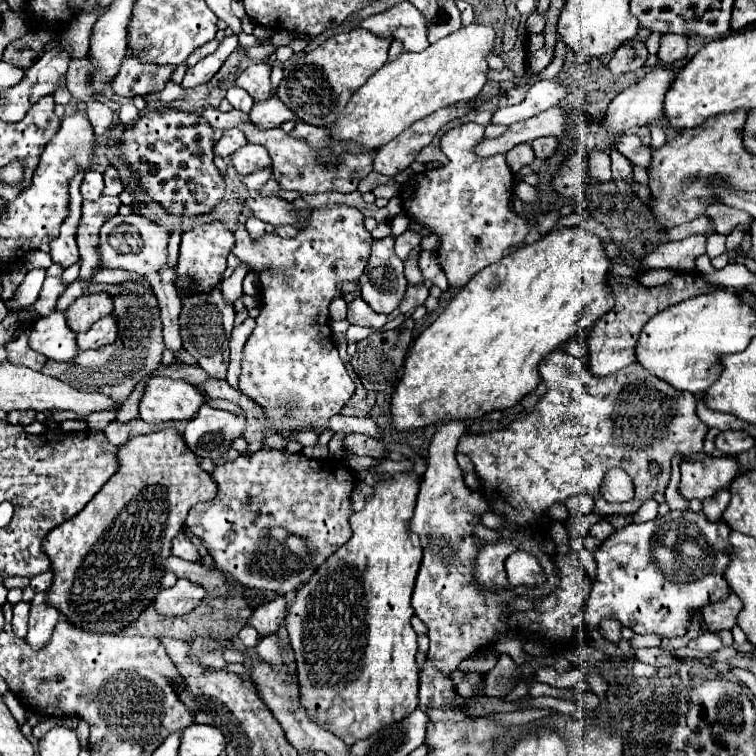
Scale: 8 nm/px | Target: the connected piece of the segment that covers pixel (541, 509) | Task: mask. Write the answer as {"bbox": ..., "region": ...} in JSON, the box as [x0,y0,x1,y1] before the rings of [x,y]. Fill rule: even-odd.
{"bbox":[458,350,708,598],"region":[[[560,350],[550,352],[540,362],[540,376],[548,390],[526,418],[514,420],[506,430],[500,430],[500,432],[464,434],[458,442],[458,452],[466,454],[474,462],[476,472],[482,478],[484,488],[488,490],[484,494],[486,494],[486,500],[490,502],[492,512],[500,514],[508,522],[508,528],[500,530],[502,540],[482,546],[478,550],[474,576],[482,586],[494,586],[494,588],[510,586],[506,570],[504,570],[504,562],[512,552],[524,550],[540,562],[540,566],[544,570],[544,582],[540,586],[518,586],[518,588],[514,588],[516,594],[522,594],[528,598],[548,596],[550,592],[554,592],[560,578],[558,578],[558,570],[552,562],[552,556],[540,552],[540,544],[534,538],[534,534],[540,532],[540,528],[544,524],[542,520],[552,504],[566,502],[572,494],[586,492],[594,498],[594,502],[596,502],[594,512],[600,516],[634,514],[648,498],[652,498],[652,494],[666,490],[666,486],[670,482],[670,460],[674,454],[688,456],[688,454],[698,454],[702,450],[708,426],[696,414],[696,396],[694,394],[672,390],[670,384],[658,380],[648,370],[644,370],[640,364],[622,368],[618,374],[614,374],[614,382],[606,382],[602,378],[592,376],[588,372],[586,364],[588,364],[586,358],[574,358]],[[650,460],[656,460],[660,464],[662,472],[658,476],[650,474],[650,470],[648,470]],[[610,468],[622,468],[632,476],[634,486],[636,486],[636,494],[632,500],[628,500],[624,504],[610,504],[602,498],[600,482]]]}

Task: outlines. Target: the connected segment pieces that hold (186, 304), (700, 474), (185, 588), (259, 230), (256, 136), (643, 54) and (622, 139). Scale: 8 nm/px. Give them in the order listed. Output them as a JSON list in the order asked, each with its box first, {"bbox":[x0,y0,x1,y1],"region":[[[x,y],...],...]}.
[{"bbox":[180,290,234,380],"region":[[[212,290],[208,296],[194,292],[192,298],[182,300],[182,312],[180,312],[180,334],[184,350],[188,350],[200,364],[200,368],[218,380],[226,378],[228,370],[228,340],[232,332],[234,322],[234,308],[226,304],[220,290]]]},{"bbox":[678,458,738,502],"region":[[[704,458],[704,460],[694,460],[694,462],[682,462],[680,464],[680,486],[678,492],[686,502],[690,500],[704,500],[714,496],[718,490],[728,488],[730,482],[738,474],[738,462],[734,458]]]},{"bbox":[154,580,206,618],"region":[[[178,580],[176,586],[162,590],[154,602],[154,610],[164,618],[176,618],[192,612],[206,598],[206,590],[190,580]]]},{"bbox":[245,216,266,239],"region":[[[253,216],[247,219],[245,227],[253,239],[258,239],[265,233],[266,223]]]},{"bbox":[200,108,376,196],"region":[[[206,108],[200,114],[210,122],[210,126],[214,130],[216,128],[220,128],[220,130],[240,128],[250,144],[262,144],[268,150],[270,158],[272,158],[272,174],[274,174],[274,178],[276,178],[276,182],[280,184],[282,190],[294,190],[294,192],[298,192],[302,196],[306,196],[306,194],[320,194],[320,192],[354,192],[354,190],[358,190],[358,182],[372,172],[372,160],[374,160],[374,154],[376,154],[372,150],[354,152],[348,146],[346,152],[336,154],[340,158],[340,164],[336,164],[334,168],[328,168],[328,166],[324,166],[318,160],[318,156],[316,156],[318,150],[310,148],[304,140],[298,140],[298,138],[286,134],[282,128],[260,130],[260,128],[256,128],[250,122],[248,114],[244,114],[240,110],[220,112],[218,108]]]},{"bbox":[608,40,648,76],"region":[[[632,40],[624,46],[620,46],[610,62],[608,62],[608,70],[614,74],[614,76],[620,76],[620,74],[628,74],[628,72],[636,72],[638,68],[644,66],[648,58],[648,52],[646,52],[646,44],[640,42],[640,40]]]},{"bbox":[616,132,650,168],"region":[[[624,132],[624,136],[618,136],[616,148],[632,162],[638,166],[648,168],[650,166],[650,148],[640,142],[640,138],[632,132]]]}]

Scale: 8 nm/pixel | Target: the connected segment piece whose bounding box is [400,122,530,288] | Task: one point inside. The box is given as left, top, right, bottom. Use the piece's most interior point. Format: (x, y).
(467, 202)

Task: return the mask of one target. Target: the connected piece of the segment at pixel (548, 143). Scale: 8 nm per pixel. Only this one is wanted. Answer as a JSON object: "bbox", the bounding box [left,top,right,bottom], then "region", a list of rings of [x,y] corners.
{"bbox":[532,136,558,160],"region":[[[554,136],[536,138],[536,140],[532,142],[534,154],[536,154],[536,158],[540,158],[540,160],[546,160],[548,156],[552,156],[552,154],[554,154],[554,150],[556,150],[556,146],[558,146],[558,140],[556,140]]]}

